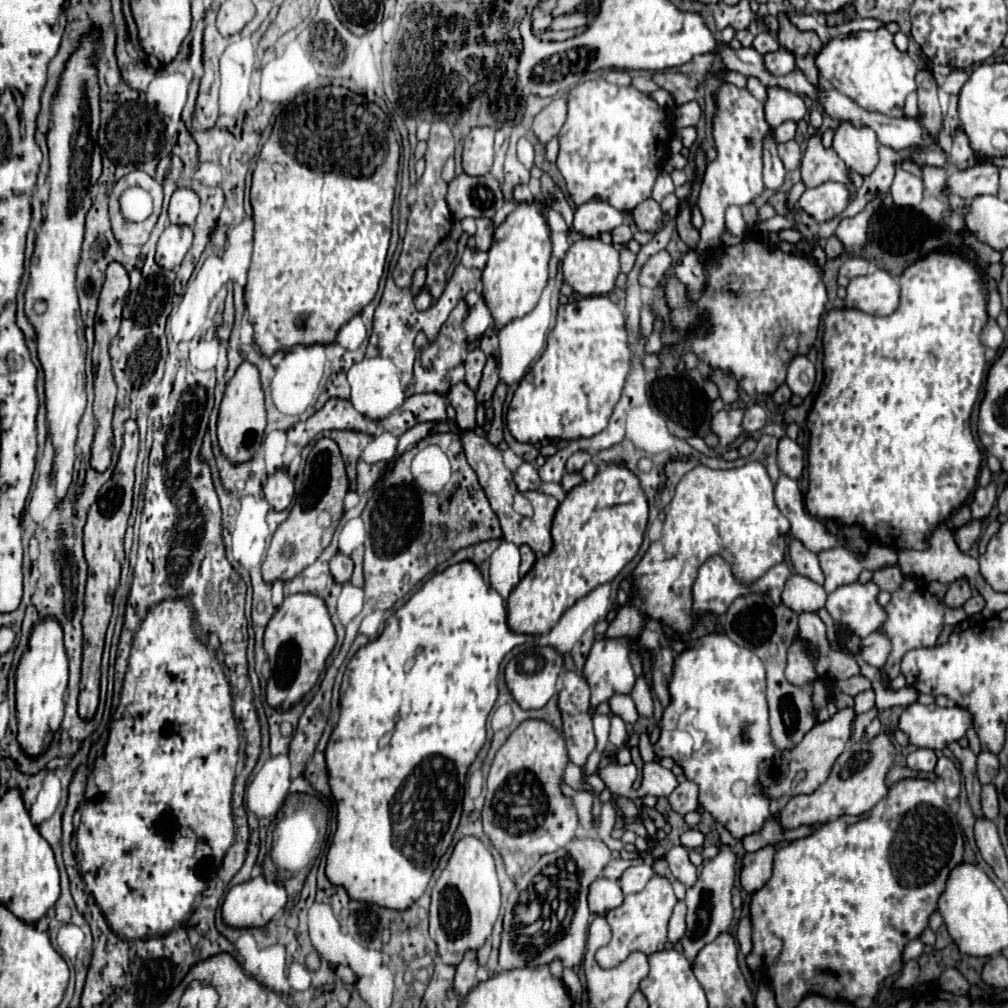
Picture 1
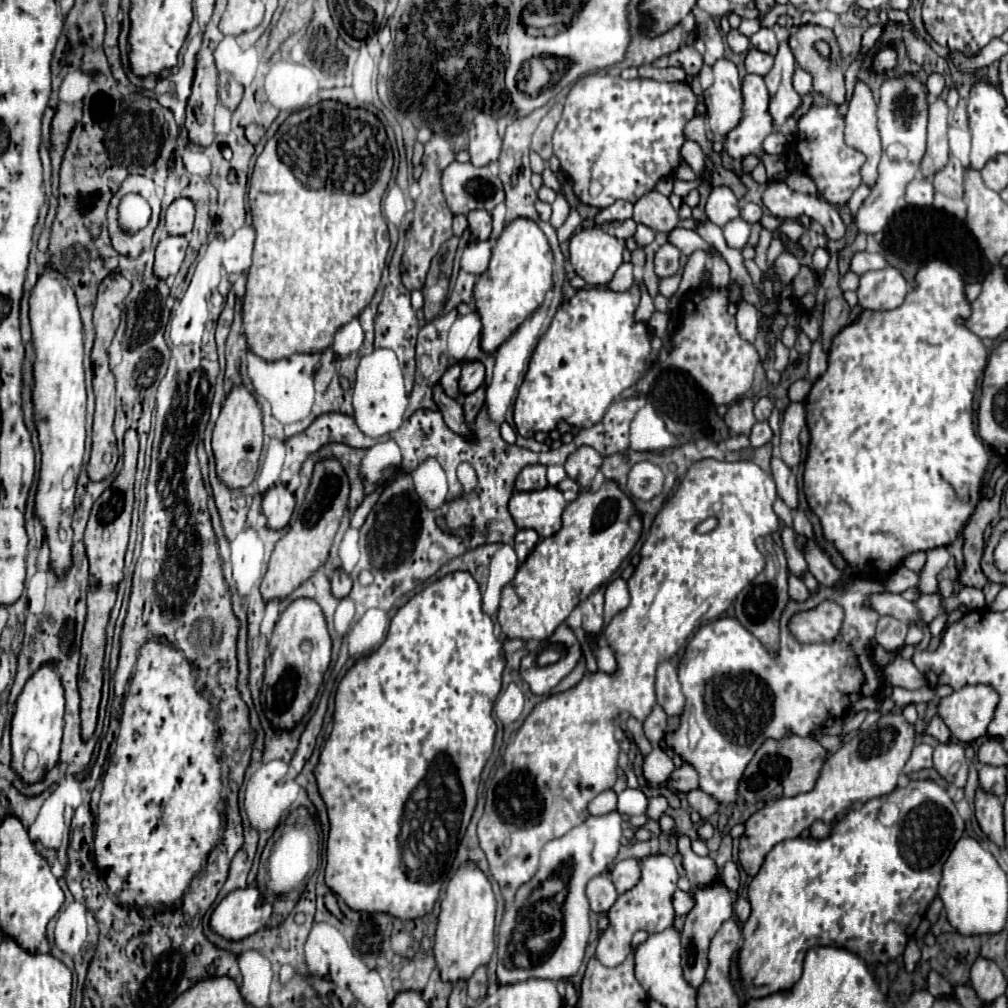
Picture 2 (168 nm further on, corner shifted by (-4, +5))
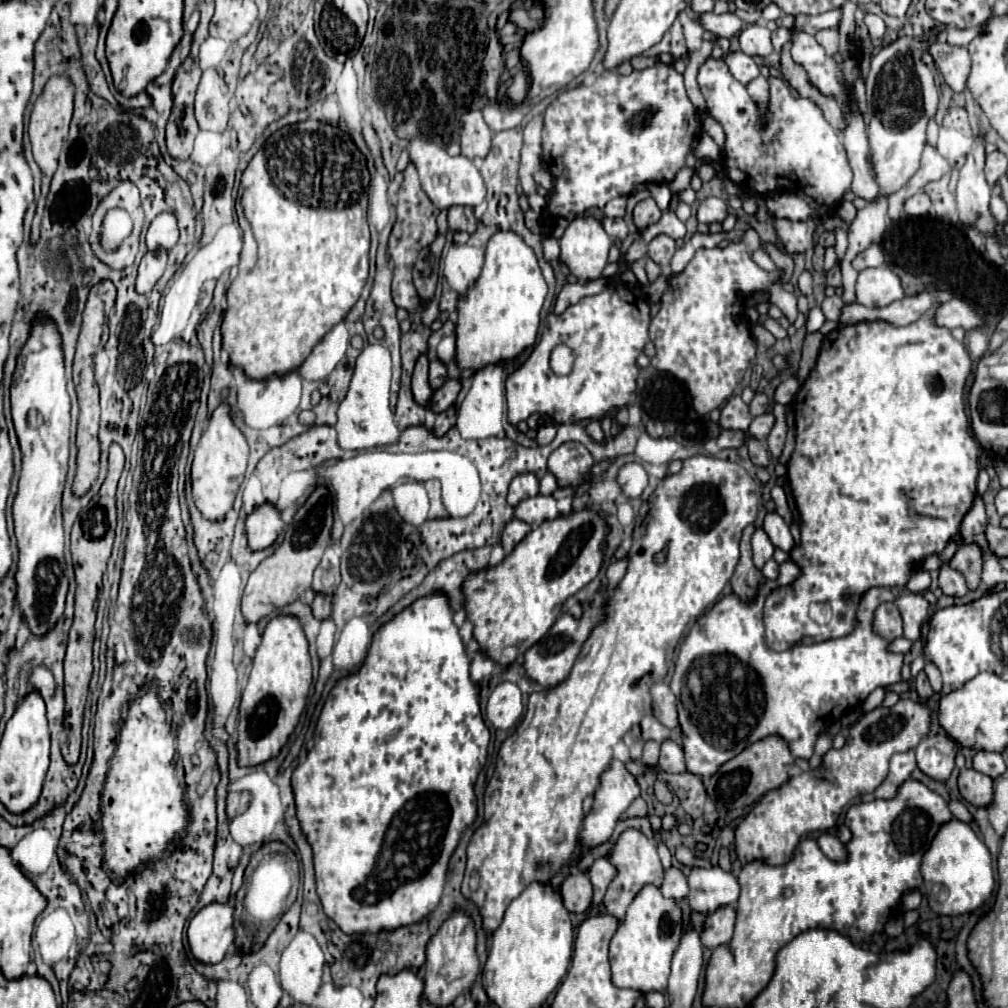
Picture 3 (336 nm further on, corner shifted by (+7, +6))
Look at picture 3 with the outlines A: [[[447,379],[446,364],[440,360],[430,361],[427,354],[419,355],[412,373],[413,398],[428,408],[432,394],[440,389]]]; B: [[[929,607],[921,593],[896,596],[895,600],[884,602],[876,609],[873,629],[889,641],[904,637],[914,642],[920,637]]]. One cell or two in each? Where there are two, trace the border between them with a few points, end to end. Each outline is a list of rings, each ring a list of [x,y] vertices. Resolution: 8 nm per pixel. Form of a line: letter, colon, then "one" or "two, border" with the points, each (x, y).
A: two, border (430, 361), (427, 367), (427, 380), (433, 392)
B: two, border (894, 600), (899, 609), (904, 636)

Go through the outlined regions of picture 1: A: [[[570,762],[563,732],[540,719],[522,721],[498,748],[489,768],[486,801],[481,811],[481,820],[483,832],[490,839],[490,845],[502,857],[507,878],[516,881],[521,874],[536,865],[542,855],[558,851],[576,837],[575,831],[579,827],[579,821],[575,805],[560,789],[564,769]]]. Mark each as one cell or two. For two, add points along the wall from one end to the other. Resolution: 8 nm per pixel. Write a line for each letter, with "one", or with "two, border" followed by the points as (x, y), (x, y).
A: one

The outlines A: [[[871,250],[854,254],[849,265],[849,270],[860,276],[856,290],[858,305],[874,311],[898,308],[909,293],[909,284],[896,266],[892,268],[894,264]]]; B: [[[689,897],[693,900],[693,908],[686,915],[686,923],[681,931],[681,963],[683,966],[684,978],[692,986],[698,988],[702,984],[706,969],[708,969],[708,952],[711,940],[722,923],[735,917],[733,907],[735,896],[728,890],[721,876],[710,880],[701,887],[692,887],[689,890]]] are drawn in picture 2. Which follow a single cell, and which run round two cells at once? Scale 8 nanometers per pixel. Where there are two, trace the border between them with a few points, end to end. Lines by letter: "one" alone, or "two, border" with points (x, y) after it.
A: two, border (889, 263), (879, 269), (869, 270), (859, 275)
B: one

